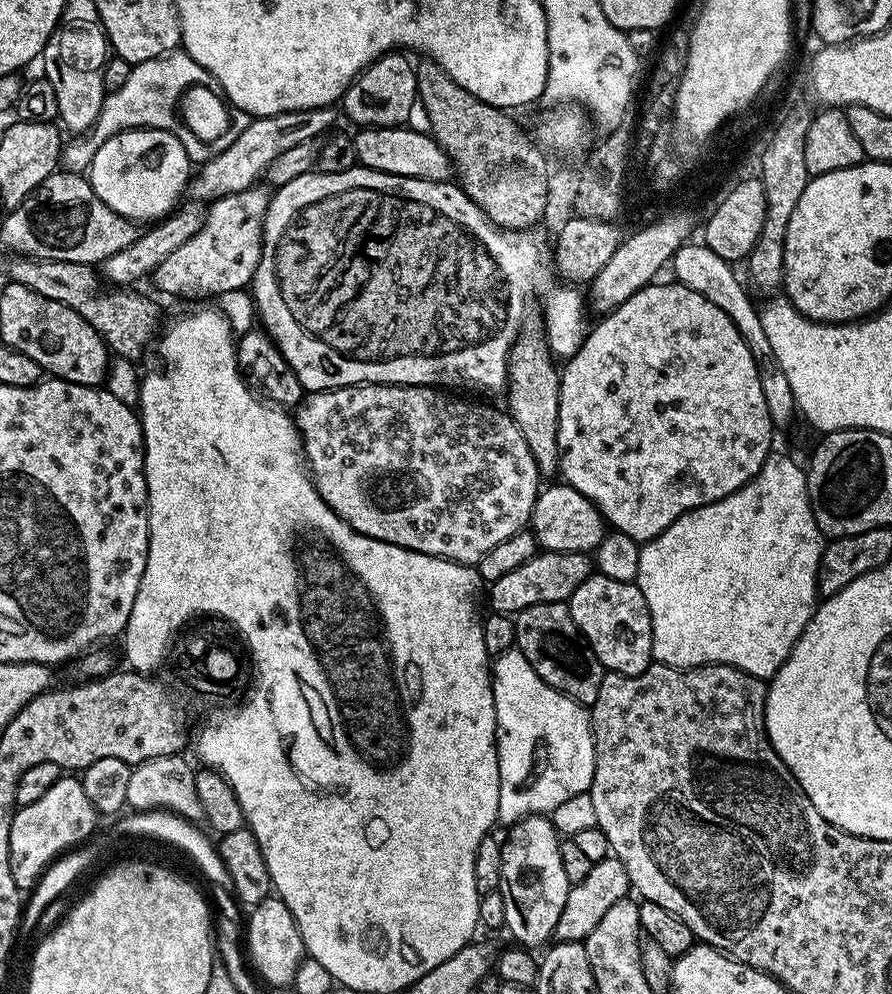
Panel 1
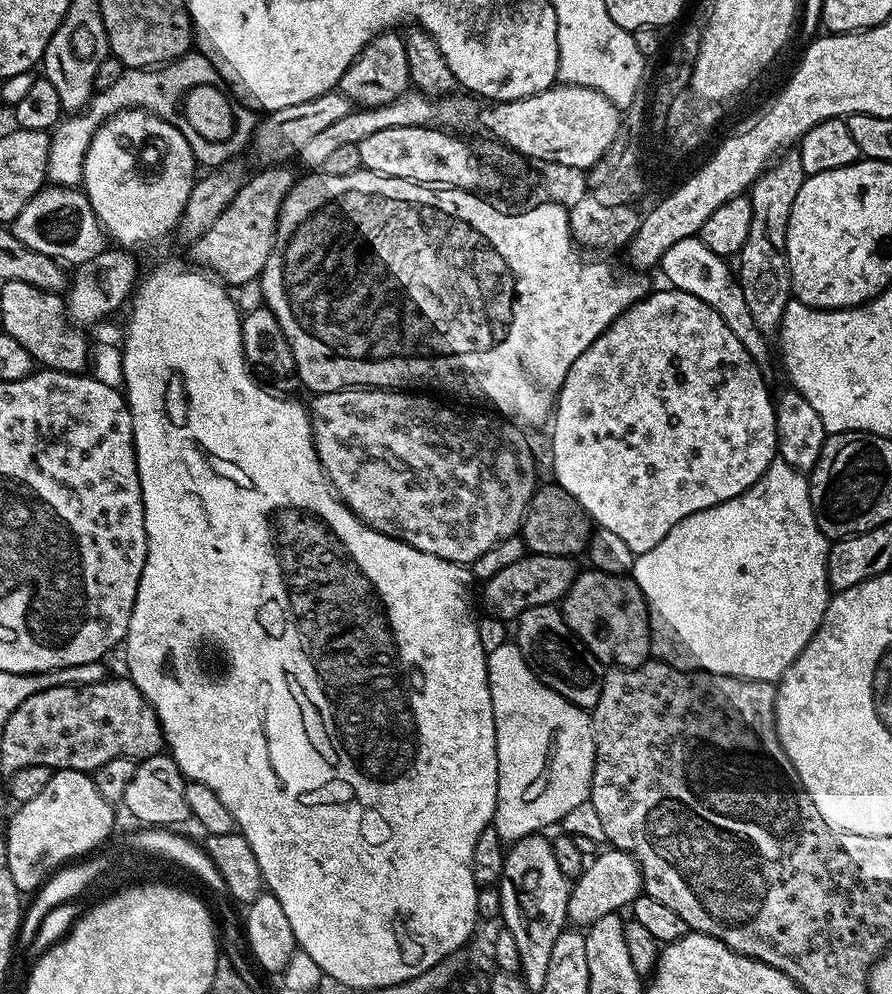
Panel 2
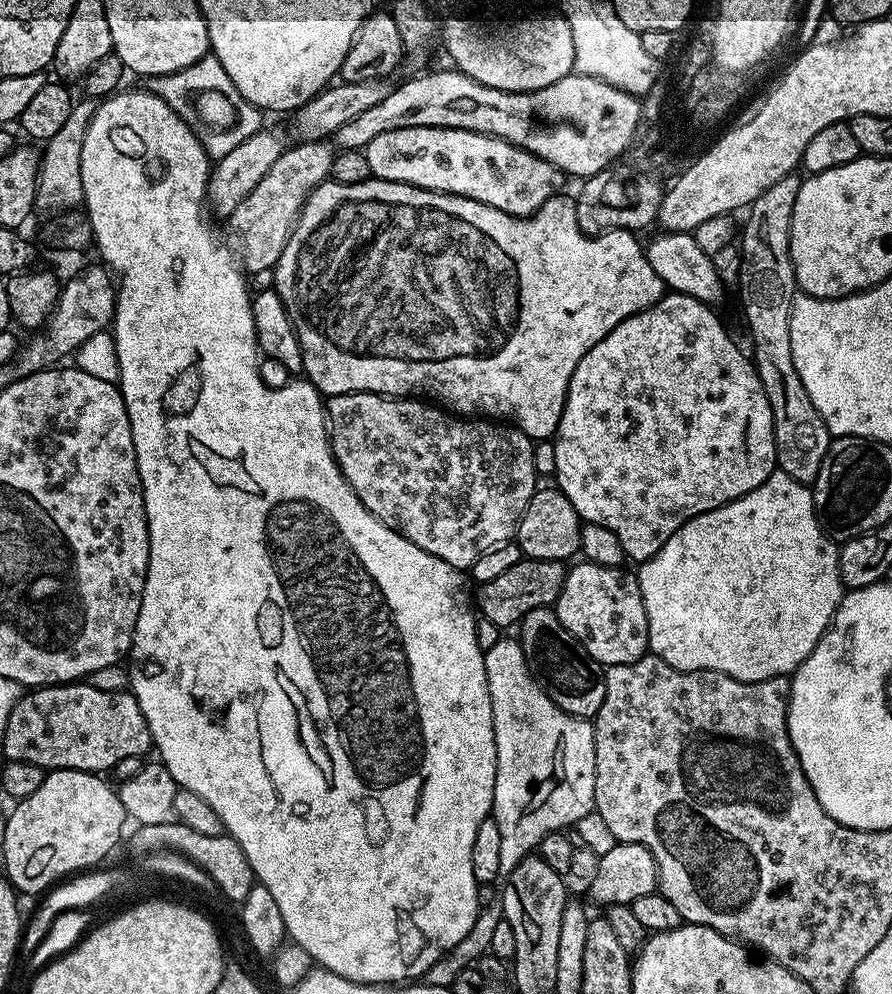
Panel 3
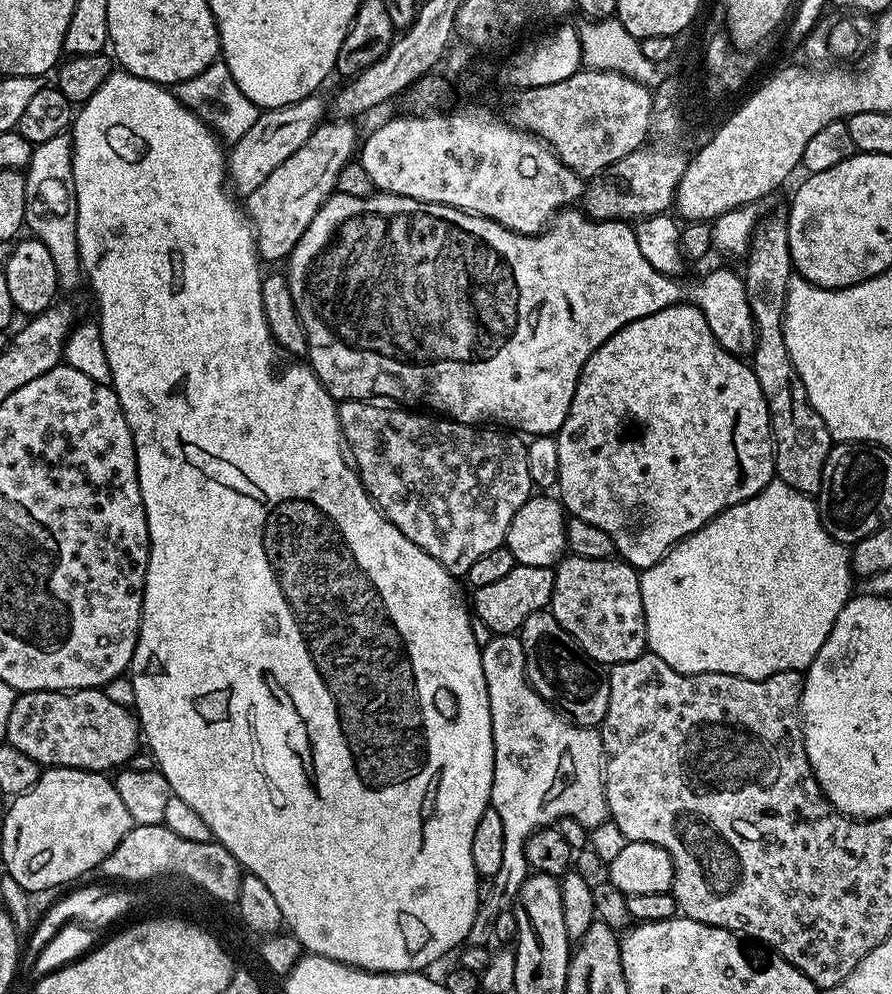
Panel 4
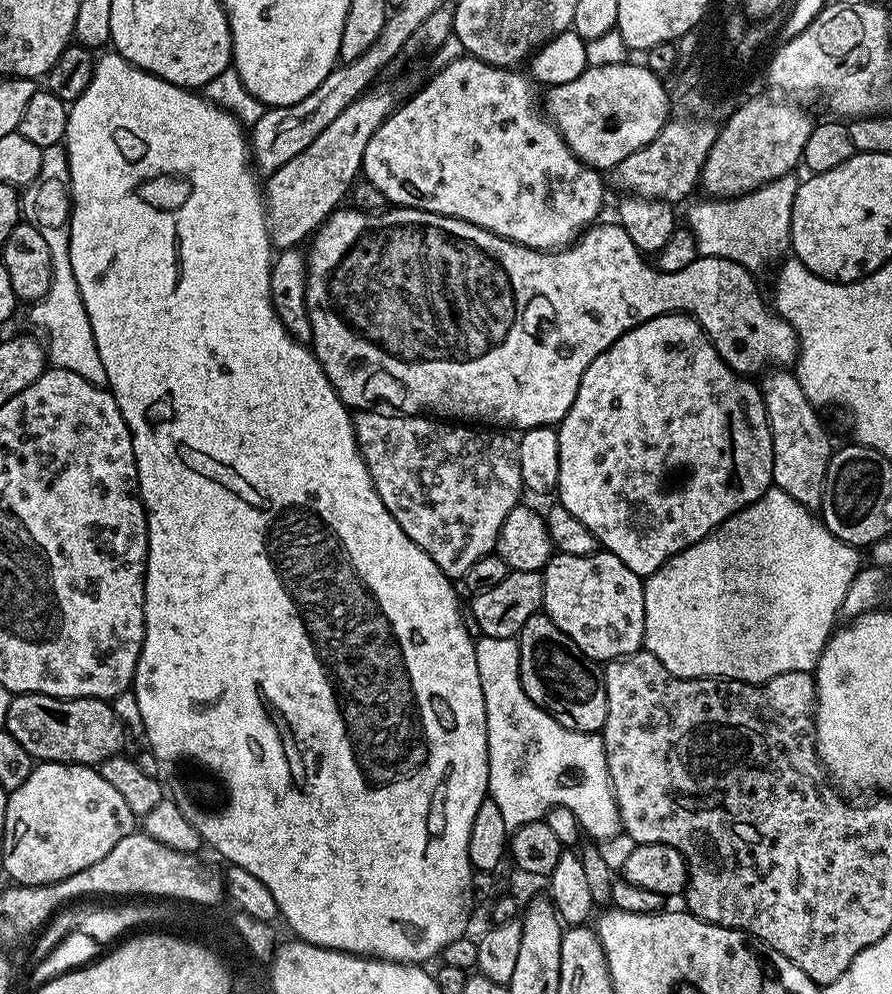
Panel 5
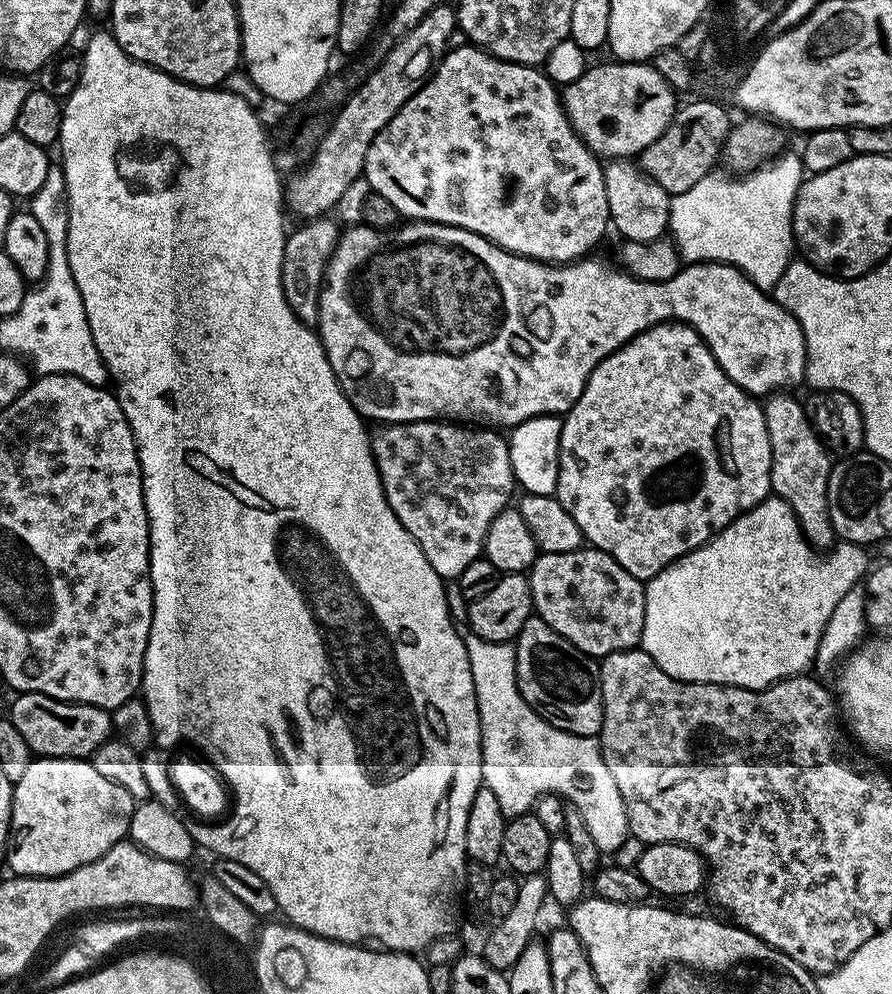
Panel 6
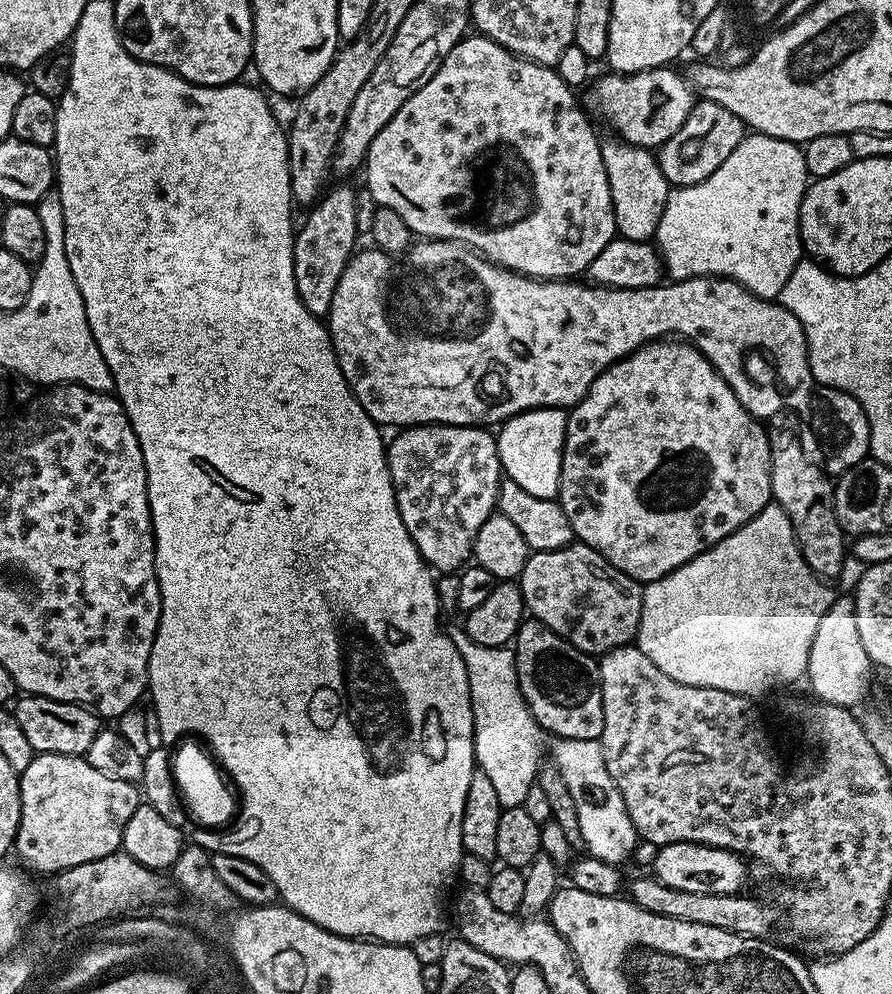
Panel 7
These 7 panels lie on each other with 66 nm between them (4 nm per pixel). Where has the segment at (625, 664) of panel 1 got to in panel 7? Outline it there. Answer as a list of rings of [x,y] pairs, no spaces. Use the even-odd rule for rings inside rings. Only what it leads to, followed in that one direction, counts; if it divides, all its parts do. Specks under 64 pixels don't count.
[[[573,542],[558,550],[532,552],[518,583],[527,615],[550,626],[554,634],[578,650],[603,654],[635,641],[642,618],[641,581],[618,570],[590,546]]]

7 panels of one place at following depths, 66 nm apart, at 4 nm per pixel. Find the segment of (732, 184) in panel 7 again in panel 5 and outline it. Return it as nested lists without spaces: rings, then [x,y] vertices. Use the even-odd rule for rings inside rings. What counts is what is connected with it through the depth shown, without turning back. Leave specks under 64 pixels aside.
[[[789,174],[744,196],[704,198],[701,204],[689,210],[686,220],[687,228],[696,239],[697,253],[733,260],[749,270],[764,268],[771,260],[779,261],[790,244],[792,207],[797,187],[797,177]]]

